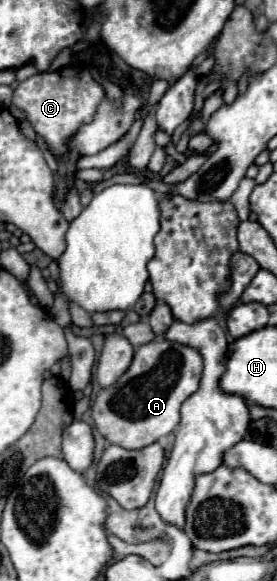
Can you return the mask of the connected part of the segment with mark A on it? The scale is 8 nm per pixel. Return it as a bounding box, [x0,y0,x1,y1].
[90,339,202,449]

